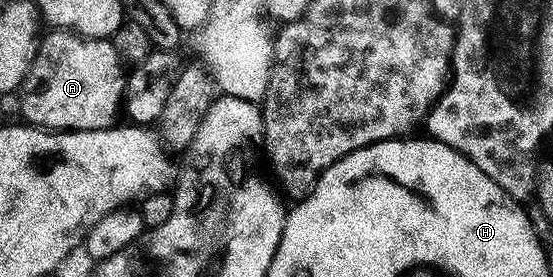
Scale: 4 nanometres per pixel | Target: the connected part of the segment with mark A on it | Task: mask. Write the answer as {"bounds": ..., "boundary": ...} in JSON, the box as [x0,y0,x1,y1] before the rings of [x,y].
{"bounds":[21,31,130,131],"boundary":[[[52,31],[40,42],[36,64],[22,86],[21,111],[29,125],[49,131],[94,131],[117,124],[130,81],[124,78],[125,62],[111,40],[81,37],[79,33]]]}

